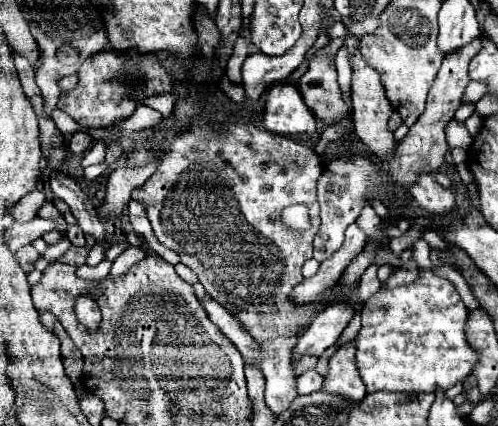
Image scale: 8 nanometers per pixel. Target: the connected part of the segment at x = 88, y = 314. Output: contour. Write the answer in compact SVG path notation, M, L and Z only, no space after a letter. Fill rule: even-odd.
M79 296L75 300L75 316L77 320L89 330L89 332L95 332L99 322L101 322L101 312L99 312L99 306L93 298L89 296Z

